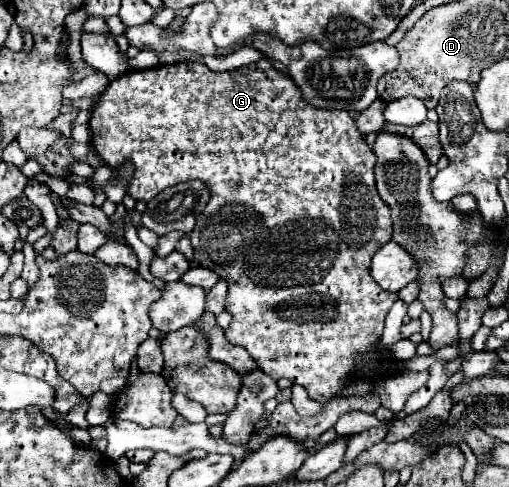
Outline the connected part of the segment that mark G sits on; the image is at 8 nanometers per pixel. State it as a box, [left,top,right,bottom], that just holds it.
[88,59,398,403]

